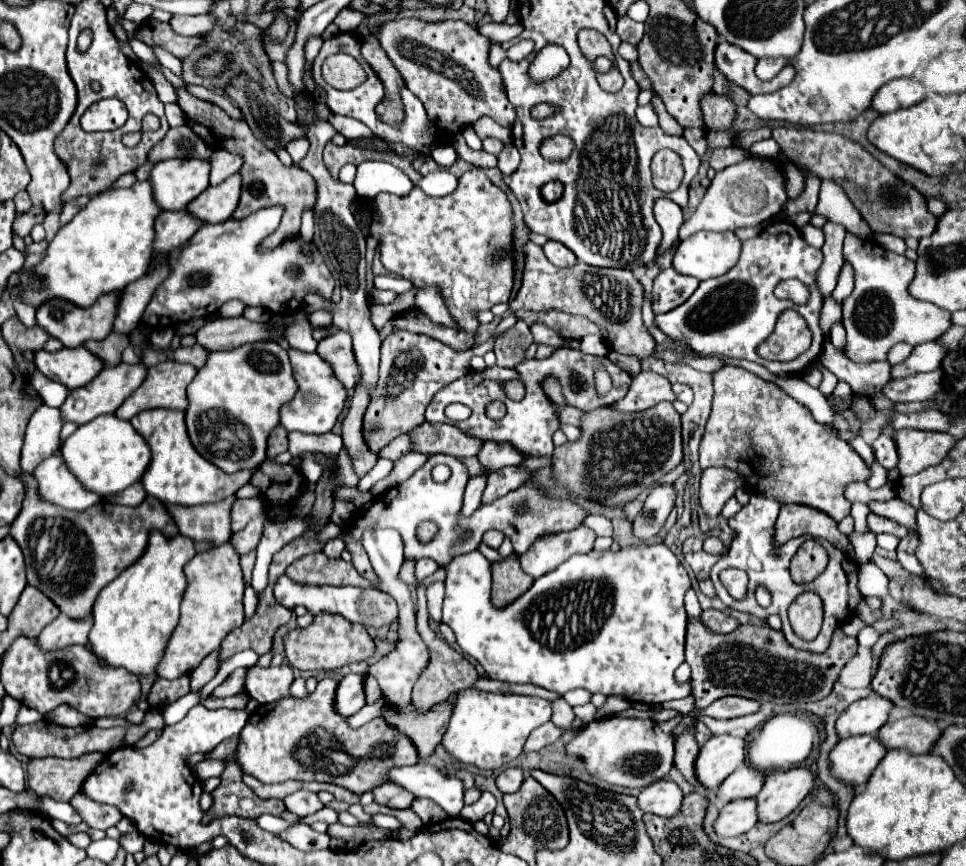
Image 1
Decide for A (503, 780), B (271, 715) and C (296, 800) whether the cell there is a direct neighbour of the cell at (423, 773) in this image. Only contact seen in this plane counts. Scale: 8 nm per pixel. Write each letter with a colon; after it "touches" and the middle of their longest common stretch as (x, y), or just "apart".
A: apart
B: touches (399, 766)
C: apart

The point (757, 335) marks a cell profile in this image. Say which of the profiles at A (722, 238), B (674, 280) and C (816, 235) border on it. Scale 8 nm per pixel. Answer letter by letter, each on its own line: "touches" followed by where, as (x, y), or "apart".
A: touches (729, 269)
B: touches (682, 302)
C: touches (806, 241)

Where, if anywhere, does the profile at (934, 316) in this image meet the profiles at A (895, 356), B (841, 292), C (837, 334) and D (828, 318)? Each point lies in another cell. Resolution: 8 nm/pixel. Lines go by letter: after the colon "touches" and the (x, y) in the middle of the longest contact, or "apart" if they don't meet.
A: touches (895, 345)
B: touches (853, 279)
C: touches (845, 335)
D: touches (841, 312)

